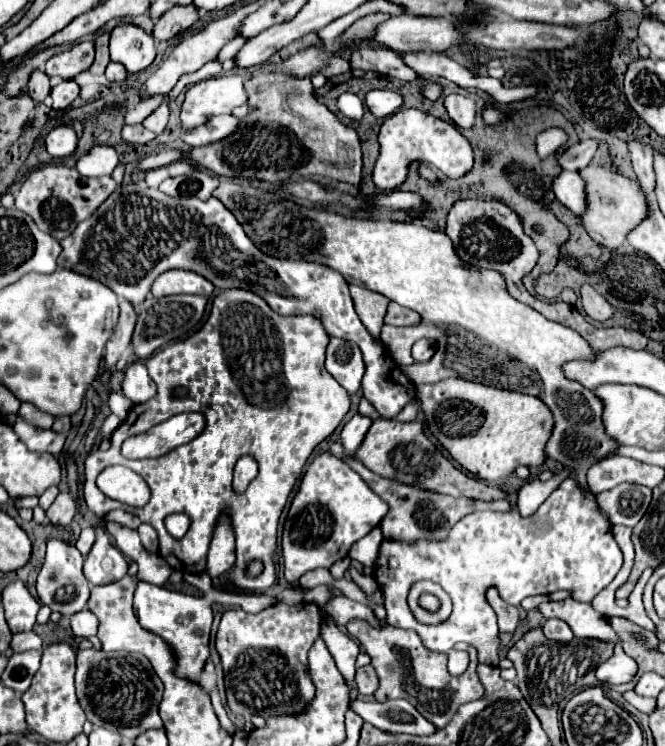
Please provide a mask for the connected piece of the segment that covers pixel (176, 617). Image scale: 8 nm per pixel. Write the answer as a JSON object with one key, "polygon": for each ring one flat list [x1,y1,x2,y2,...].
{"polygon":[[207,573,184,574,184,580,203,592,202,597,188,596,170,588,160,588,148,582,140,582,134,592,134,610,138,616,138,622,148,632,154,632,166,644,170,644,176,660,174,674,178,678,192,680,200,684,200,674,204,670,206,660,210,658,210,626,212,626,212,604,220,603,223,607,241,607,248,613,258,613,264,608,277,603,275,597,270,594,245,594,235,591,216,589,212,586,212,579]]}

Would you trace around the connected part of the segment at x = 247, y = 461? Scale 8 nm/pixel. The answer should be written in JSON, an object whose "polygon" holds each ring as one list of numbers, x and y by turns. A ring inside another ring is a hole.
{"polygon":[[242,456,234,468,234,490,236,492,244,492,248,488,248,484,256,478,258,474,258,464,254,462,254,458,250,456]]}

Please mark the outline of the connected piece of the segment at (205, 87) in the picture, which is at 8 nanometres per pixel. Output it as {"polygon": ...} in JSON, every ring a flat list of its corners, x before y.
{"polygon":[[216,76,216,78,208,78,208,80,202,80,202,82,194,84,186,92,186,98,184,98,184,104,182,104,182,112,180,112,182,130,184,132,192,130,200,124,206,124,212,116,230,114,232,108,246,104,246,92,242,88,244,80,246,80,244,76]]}

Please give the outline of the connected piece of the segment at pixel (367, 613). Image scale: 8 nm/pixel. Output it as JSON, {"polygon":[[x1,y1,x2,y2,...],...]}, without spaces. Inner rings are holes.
{"polygon":[[335,595,326,606,322,606,322,612,332,618,340,628,346,626,350,620,354,618,362,618,362,620,368,620,370,624,378,626,380,620,374,616,374,612,364,606,364,604,358,604,343,595]]}

